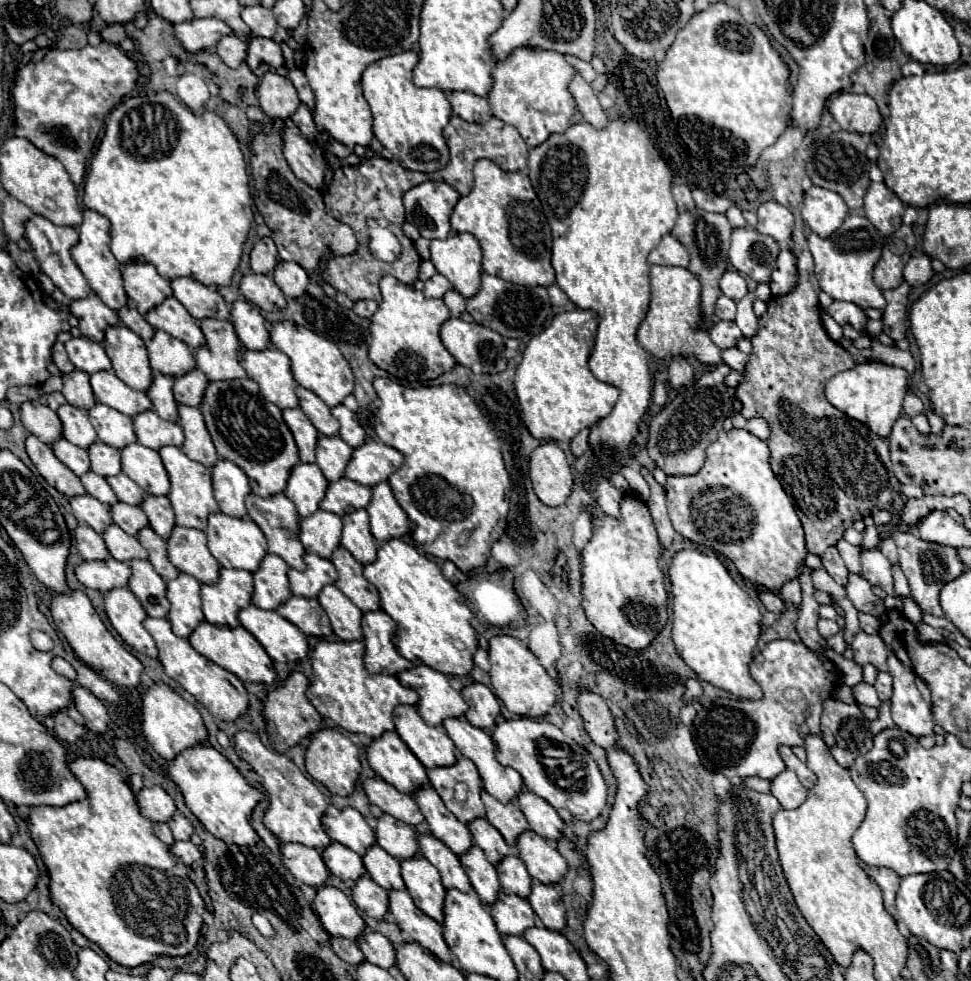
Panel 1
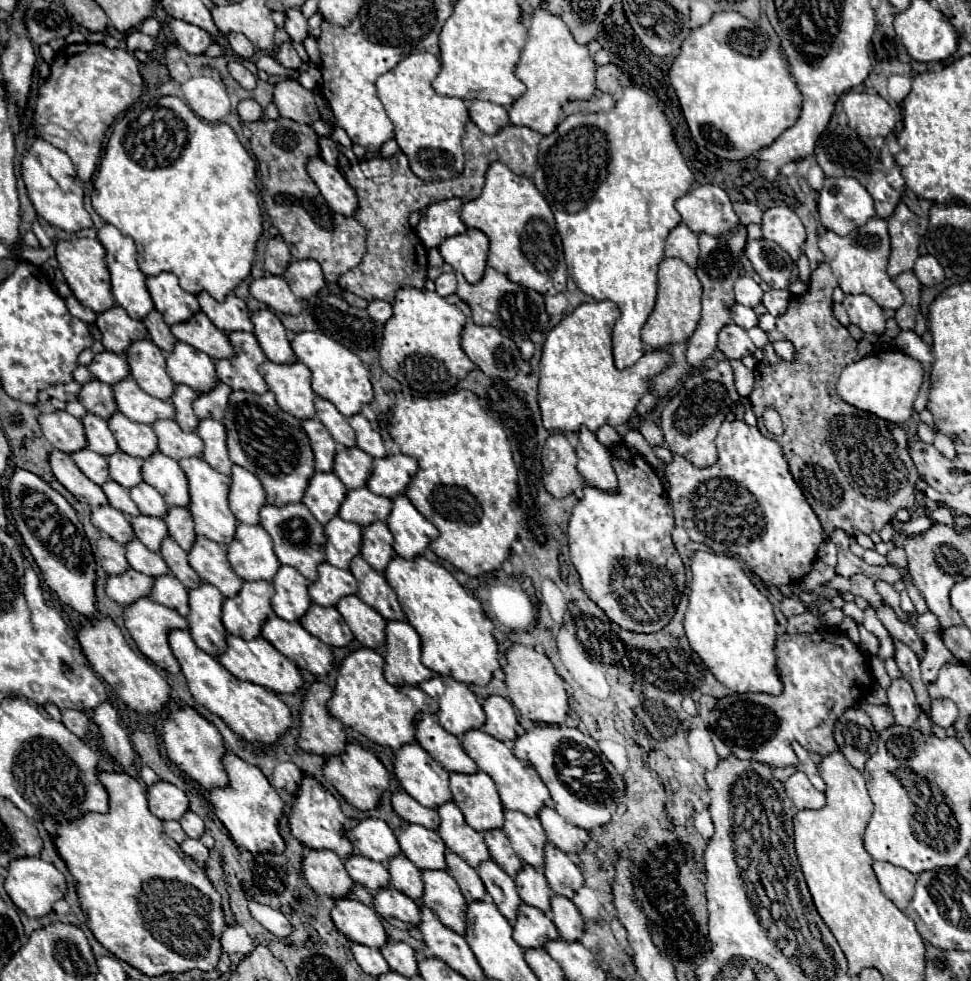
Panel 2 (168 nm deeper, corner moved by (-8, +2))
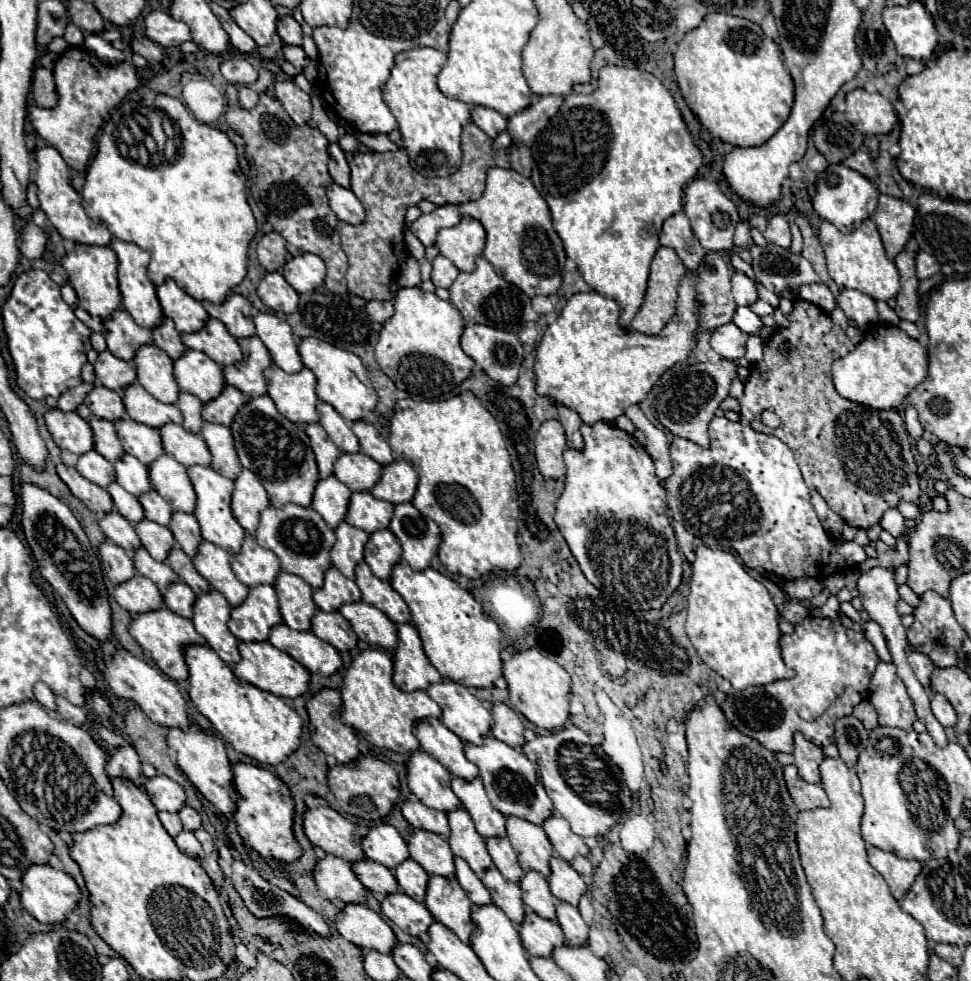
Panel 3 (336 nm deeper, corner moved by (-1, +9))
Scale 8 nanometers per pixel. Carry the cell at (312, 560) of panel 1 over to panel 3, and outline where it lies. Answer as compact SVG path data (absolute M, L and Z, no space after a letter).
M332 567L324 575L324 587L314 591L314 601L322 611L338 611L346 603L360 601L360 589L352 579Z

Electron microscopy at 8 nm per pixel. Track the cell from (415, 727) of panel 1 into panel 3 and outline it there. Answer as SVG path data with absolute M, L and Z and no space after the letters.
M438 719L420 721L416 727L416 737L422 751L440 761L454 777L476 779L478 767L464 757L464 743Z

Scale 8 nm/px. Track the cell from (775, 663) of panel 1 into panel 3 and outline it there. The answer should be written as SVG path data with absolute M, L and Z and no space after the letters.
M838 615L836 619L828 617L806 617L792 635L782 635L780 639L782 657L788 667L796 671L794 679L786 681L774 681L770 685L760 687L748 687L744 691L732 691L726 701L722 703L722 711L726 719L744 735L758 739L766 749L774 753L792 753L794 741L792 735L796 731L802 731L806 739L812 743L824 747L834 743L834 721L840 717L846 717L852 713L852 707L866 699L868 685L872 679L872 673L876 665L880 663L880 657L876 655L874 645L864 637L862 631L856 631L856 623L848 619L846 615Z

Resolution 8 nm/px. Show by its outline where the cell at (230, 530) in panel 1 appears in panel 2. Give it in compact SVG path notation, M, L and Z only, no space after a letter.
M237 524L235 538L227 544L227 560L237 576L243 580L267 580L271 582L277 568L277 556L273 554L273 540L265 530L255 524Z

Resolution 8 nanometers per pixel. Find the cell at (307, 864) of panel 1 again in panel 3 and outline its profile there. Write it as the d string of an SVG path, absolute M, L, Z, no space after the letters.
M326 855L316 863L314 881L322 897L342 903L366 903L366 887L358 881L348 861Z

